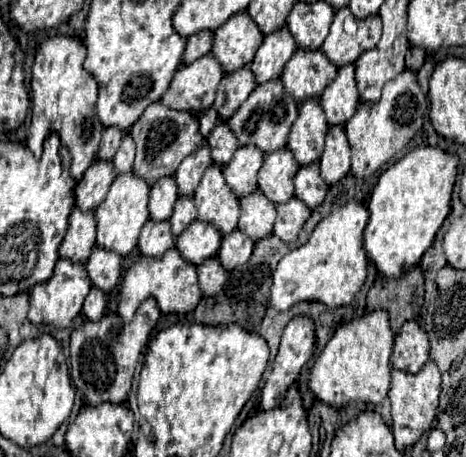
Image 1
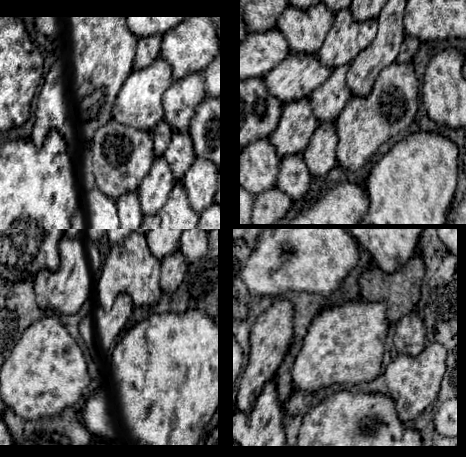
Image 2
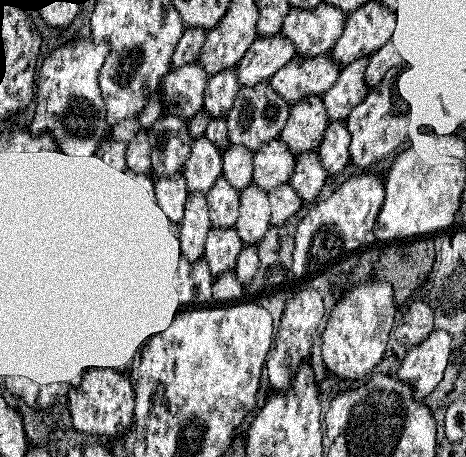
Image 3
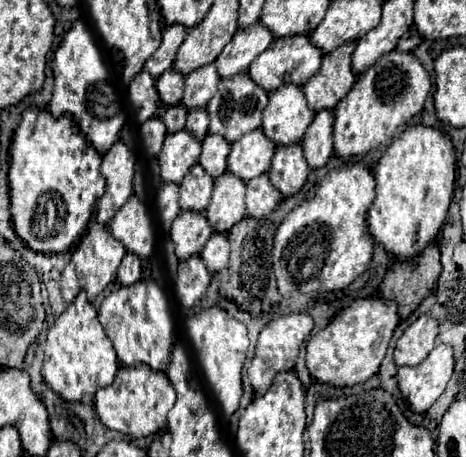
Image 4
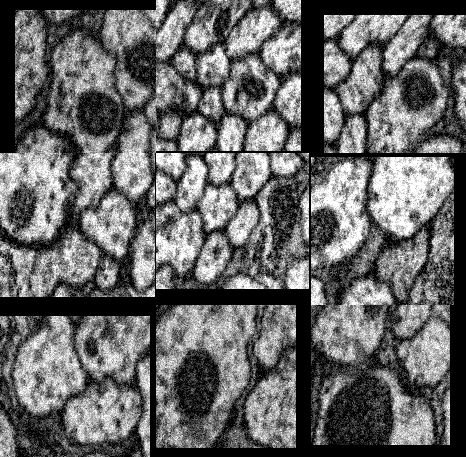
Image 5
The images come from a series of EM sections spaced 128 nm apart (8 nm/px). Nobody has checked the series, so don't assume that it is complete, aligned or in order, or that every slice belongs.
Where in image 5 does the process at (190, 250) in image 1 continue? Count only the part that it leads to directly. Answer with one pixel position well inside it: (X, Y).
(219, 206)

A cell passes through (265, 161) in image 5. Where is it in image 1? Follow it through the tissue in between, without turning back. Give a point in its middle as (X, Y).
(258, 213)

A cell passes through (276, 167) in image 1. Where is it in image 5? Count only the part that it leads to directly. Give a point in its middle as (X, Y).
(267, 136)

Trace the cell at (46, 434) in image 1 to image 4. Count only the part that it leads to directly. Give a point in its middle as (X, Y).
(79, 355)

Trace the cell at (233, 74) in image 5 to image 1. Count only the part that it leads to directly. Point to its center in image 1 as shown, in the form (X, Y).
(265, 118)

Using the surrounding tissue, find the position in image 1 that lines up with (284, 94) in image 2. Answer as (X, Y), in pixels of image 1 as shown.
(296, 87)

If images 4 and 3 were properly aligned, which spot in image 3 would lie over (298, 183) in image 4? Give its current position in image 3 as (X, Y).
(317, 182)

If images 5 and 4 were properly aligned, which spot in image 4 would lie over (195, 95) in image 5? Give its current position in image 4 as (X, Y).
(181, 109)

